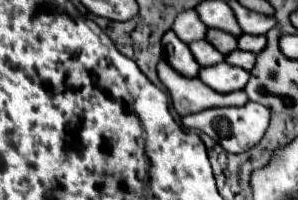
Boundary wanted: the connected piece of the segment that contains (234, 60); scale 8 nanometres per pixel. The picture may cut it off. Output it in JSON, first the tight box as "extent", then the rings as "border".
{"extent":[226,50,256,70],"border":[[[234,50],[234,52],[230,52],[230,54],[226,56],[226,62],[228,62],[228,64],[238,66],[238,68],[244,68],[244,70],[252,70],[254,60],[256,60],[256,54],[244,52],[244,50]]]}

